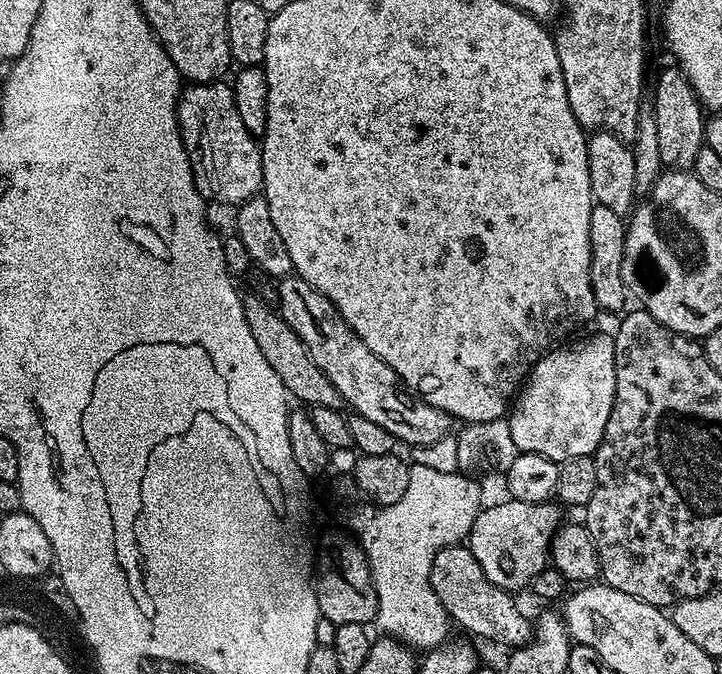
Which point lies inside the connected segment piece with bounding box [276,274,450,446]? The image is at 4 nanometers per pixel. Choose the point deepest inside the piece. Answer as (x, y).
(373, 390)

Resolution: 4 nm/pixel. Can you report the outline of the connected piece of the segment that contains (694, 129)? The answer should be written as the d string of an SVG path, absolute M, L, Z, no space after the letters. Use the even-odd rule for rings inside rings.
M671 67L656 80L654 118L658 122L658 150L662 150L662 164L665 169L691 170L694 158L698 158L698 150L705 147L706 112L683 72L679 67Z

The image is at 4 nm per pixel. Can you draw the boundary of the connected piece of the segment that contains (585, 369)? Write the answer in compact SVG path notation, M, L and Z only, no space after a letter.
M604 332L575 340L545 352L519 389L506 416L517 453L542 454L559 462L593 455L602 442L614 406L616 342Z

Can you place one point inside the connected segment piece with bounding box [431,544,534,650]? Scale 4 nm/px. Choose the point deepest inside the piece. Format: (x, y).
(473, 602)

